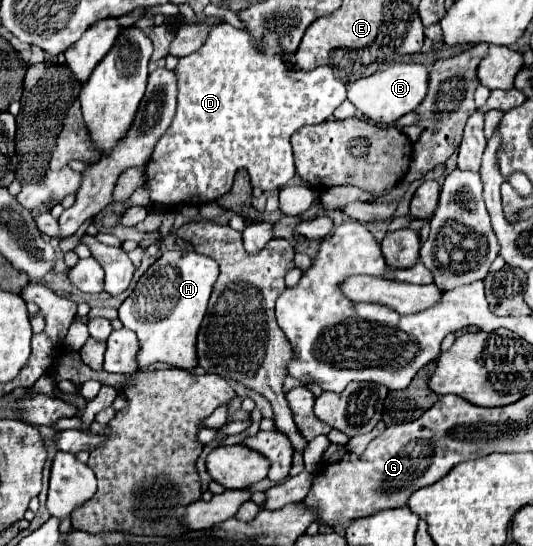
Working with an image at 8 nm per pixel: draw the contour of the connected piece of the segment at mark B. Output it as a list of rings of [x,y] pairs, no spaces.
[[[391,64],[383,72],[375,72],[367,78],[361,78],[347,86],[347,98],[361,110],[367,118],[379,124],[393,124],[401,116],[417,110],[427,94],[429,70],[423,64]]]

